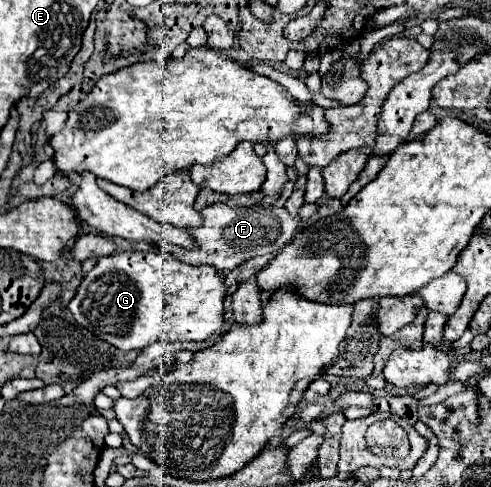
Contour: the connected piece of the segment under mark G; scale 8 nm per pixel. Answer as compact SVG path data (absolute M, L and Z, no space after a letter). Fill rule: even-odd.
M118 252L98 260L78 286L78 292L68 308L74 320L100 340L120 350L144 350L160 340L178 342L214 338L224 324L226 286L212 266L184 264L170 252Z

